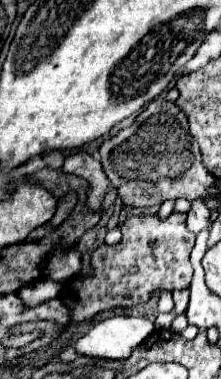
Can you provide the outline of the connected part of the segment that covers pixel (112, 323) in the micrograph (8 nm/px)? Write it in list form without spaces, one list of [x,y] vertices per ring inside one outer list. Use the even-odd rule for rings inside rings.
[[[111,317],[93,325],[75,343],[77,355],[123,361],[153,333],[155,325],[145,317]]]

